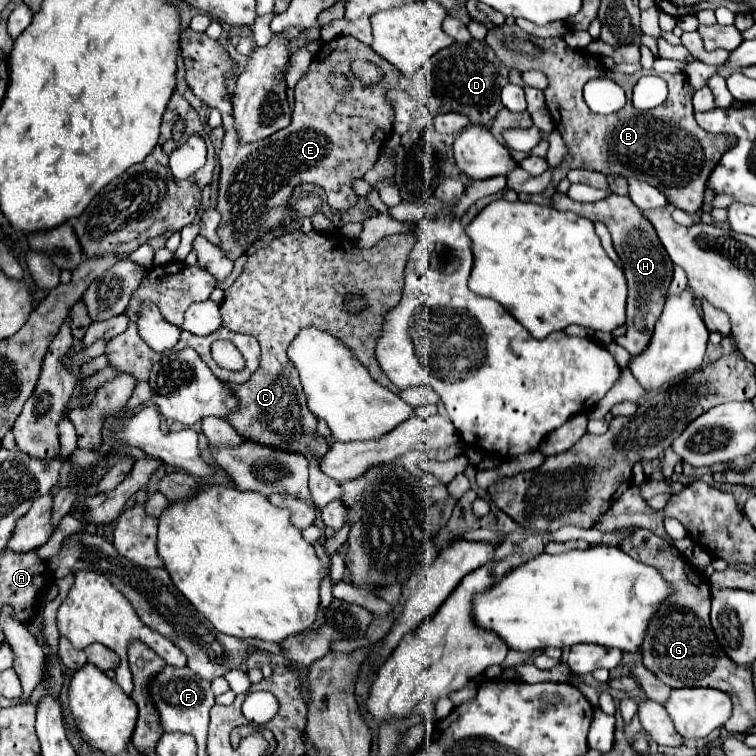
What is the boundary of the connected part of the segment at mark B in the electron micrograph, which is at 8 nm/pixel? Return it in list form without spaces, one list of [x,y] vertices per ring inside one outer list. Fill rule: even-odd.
[[[497,26],[489,30],[485,42],[495,50],[497,56],[503,58],[507,68],[517,68],[517,70],[541,70],[549,78],[549,86],[545,90],[545,100],[547,108],[565,140],[567,146],[567,156],[563,158],[561,166],[553,170],[553,182],[543,194],[519,194],[519,200],[523,202],[535,202],[541,206],[549,206],[547,202],[555,190],[557,184],[567,176],[571,168],[591,168],[603,174],[619,174],[623,178],[637,176],[661,190],[667,200],[675,208],[685,210],[687,214],[695,214],[701,204],[703,204],[703,190],[707,184],[707,178],[719,158],[729,150],[725,134],[709,134],[705,132],[697,122],[695,122],[695,112],[691,106],[691,96],[693,88],[689,84],[689,78],[685,74],[663,74],[667,86],[669,86],[669,96],[667,100],[649,110],[649,112],[637,112],[631,104],[631,92],[635,82],[641,78],[639,74],[633,76],[623,76],[623,74],[611,74],[607,68],[601,66],[599,60],[589,56],[585,50],[573,50],[565,44],[563,38],[537,38],[535,42],[539,44],[539,56],[523,56],[521,52],[509,48],[505,42],[507,38],[523,38],[525,34],[517,26]],[[609,76],[617,84],[623,86],[627,94],[627,106],[619,110],[617,114],[601,116],[589,110],[589,106],[583,100],[583,84],[589,78],[601,78]]]

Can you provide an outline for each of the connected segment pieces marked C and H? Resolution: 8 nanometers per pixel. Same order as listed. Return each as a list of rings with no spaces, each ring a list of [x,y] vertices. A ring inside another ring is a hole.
[[[295,230],[275,238],[269,248],[249,254],[245,272],[225,290],[221,304],[223,326],[239,334],[251,334],[261,344],[261,366],[247,382],[233,386],[235,394],[239,394],[239,402],[243,402],[243,410],[225,418],[245,440],[283,452],[311,454],[317,462],[323,458],[329,442],[327,438],[315,438],[317,418],[311,414],[299,374],[287,358],[287,346],[303,326],[315,326],[327,330],[331,336],[339,338],[339,342],[345,342],[349,350],[361,350],[361,362],[375,366],[375,344],[383,330],[385,312],[401,302],[405,284],[403,270],[415,242],[415,234],[393,234],[385,236],[373,248],[361,250],[353,240],[339,234],[319,234],[315,230],[303,234]],[[347,292],[363,294],[371,310],[349,314],[343,308]]]
[[[555,194],[553,196],[553,208],[555,210],[573,210],[583,218],[589,218],[591,222],[603,222],[609,228],[609,234],[613,238],[613,248],[619,254],[623,262],[623,272],[629,286],[629,298],[627,298],[627,334],[615,338],[617,344],[627,348],[633,356],[647,348],[653,326],[657,318],[661,316],[663,304],[665,304],[665,290],[673,276],[673,262],[667,256],[663,244],[659,242],[653,226],[643,218],[641,210],[631,202],[629,196],[617,196],[609,194],[607,198],[591,204],[579,204],[573,202],[567,194]]]

